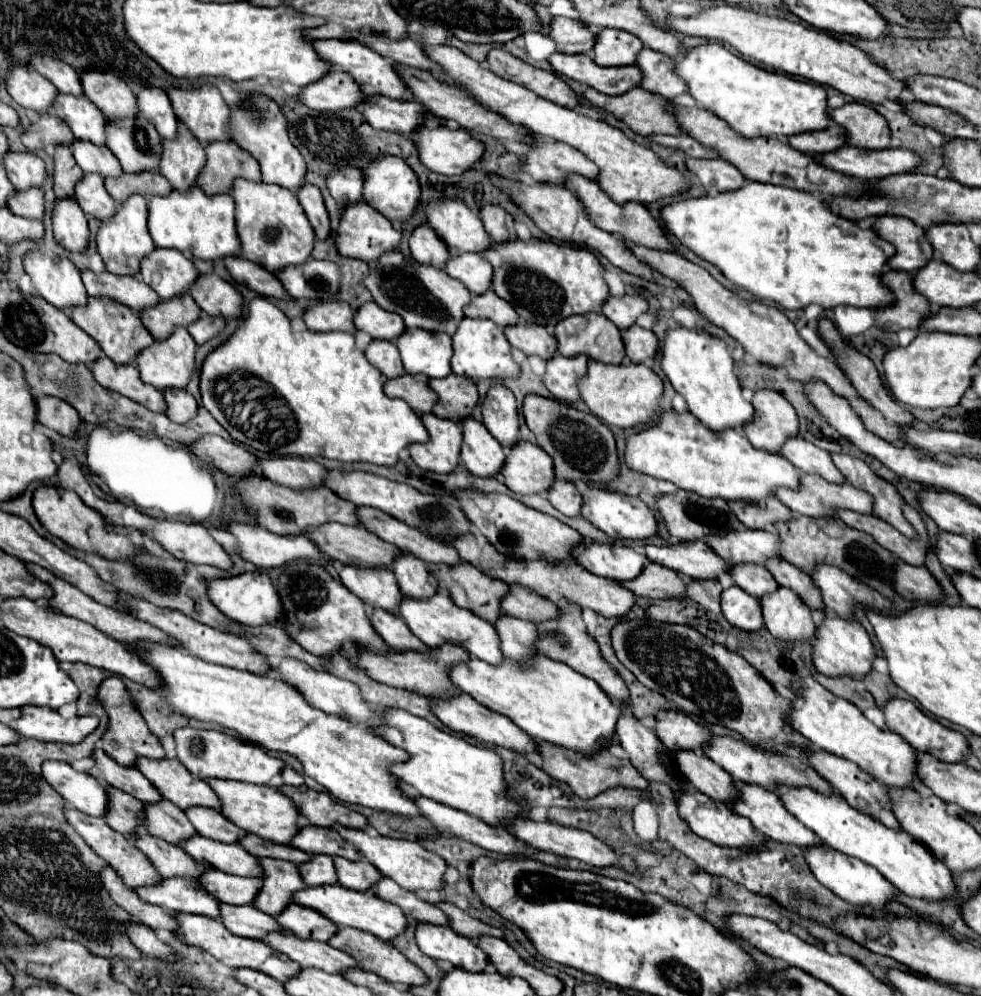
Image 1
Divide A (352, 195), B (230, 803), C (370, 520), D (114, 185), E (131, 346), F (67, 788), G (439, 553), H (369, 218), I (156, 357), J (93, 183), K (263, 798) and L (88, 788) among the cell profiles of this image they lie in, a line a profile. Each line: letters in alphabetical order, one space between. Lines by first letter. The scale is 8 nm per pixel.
A
B K
C G
D
E
F L
H
I
J

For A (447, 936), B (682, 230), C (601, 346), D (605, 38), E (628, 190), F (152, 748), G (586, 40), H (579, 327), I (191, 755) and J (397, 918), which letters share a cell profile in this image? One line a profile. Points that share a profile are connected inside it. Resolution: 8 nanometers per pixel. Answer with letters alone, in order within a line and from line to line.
A
B
C H
D
E
F
G
I
J

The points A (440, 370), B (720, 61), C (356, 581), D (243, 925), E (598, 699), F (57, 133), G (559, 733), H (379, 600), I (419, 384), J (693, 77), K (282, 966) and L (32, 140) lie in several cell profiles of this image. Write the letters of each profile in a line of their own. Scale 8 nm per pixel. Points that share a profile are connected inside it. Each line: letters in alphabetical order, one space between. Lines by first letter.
A
B J
C H
D
E G
F L
I
K

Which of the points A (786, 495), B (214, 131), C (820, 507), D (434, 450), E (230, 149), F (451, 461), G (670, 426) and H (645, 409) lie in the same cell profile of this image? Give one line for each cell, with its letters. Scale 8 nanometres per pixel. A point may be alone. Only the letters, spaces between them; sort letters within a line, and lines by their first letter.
A C
B
D F
E
G
H

